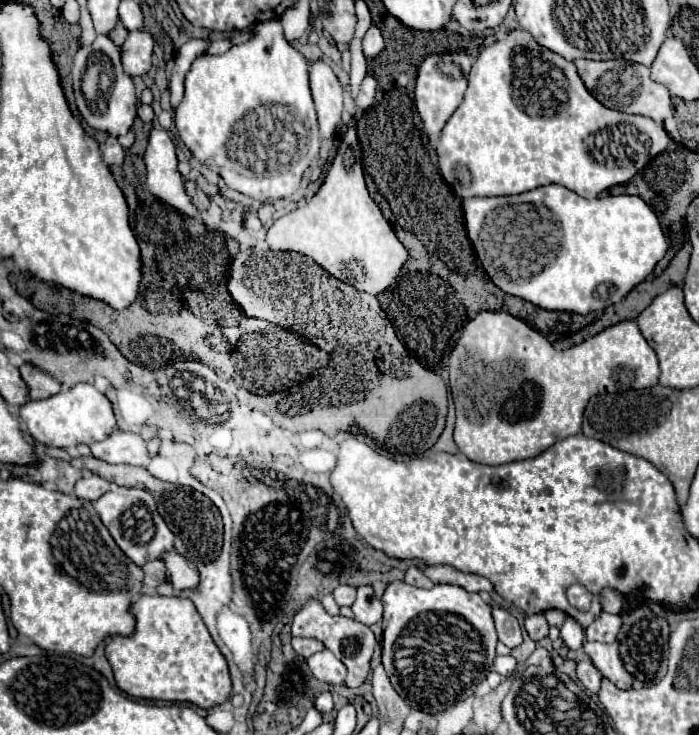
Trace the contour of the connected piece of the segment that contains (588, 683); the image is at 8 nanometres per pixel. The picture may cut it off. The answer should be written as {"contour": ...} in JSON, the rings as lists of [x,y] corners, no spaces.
{"contour":[[[578,662],[576,674],[578,674],[578,680],[596,696],[600,690],[600,682],[602,682],[602,676],[596,670],[596,666],[592,662]]]}

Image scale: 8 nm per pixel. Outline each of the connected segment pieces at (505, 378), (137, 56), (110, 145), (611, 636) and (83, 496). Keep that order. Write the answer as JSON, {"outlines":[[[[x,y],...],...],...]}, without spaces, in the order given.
{"outlines":[[[[480,312],[470,320],[450,354],[450,390],[456,404],[454,442],[472,462],[498,466],[542,454],[556,440],[580,432],[582,414],[592,396],[624,390],[652,388],[658,384],[660,368],[656,352],[648,346],[634,320],[620,322],[602,330],[568,350],[556,350],[540,332],[506,312]]],[[[130,32],[124,40],[124,44],[120,46],[120,60],[122,60],[122,68],[128,76],[146,76],[148,70],[152,68],[152,46],[154,46],[154,38],[144,32]]],[[[108,136],[108,140],[102,144],[102,158],[108,166],[124,164],[124,148],[118,144],[118,140],[114,136]]],[[[602,612],[600,618],[596,618],[588,628],[586,628],[586,638],[588,640],[596,640],[596,642],[614,642],[618,632],[620,632],[620,626],[622,626],[622,618],[620,616],[614,616],[614,614],[608,614],[608,612]]],[[[88,474],[84,478],[80,478],[76,482],[76,488],[74,488],[74,494],[80,498],[80,500],[88,500],[88,502],[94,502],[98,500],[104,492],[110,490],[110,482],[106,482],[104,478],[96,476],[96,474]]]]}

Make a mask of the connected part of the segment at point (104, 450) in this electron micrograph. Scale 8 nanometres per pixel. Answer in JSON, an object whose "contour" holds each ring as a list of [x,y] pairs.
{"contour":[[[114,432],[102,442],[90,446],[92,456],[108,464],[130,464],[130,466],[148,466],[150,456],[146,442],[132,432]]]}

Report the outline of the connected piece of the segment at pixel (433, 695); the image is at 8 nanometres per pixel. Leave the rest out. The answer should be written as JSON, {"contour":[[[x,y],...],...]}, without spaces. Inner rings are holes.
{"contour":[[[390,582],[382,594],[382,604],[382,666],[392,686],[410,708],[436,714],[476,692],[476,686],[488,676],[492,668],[496,656],[494,648],[498,642],[492,608],[480,598],[480,594],[466,592],[464,588],[452,584],[436,584],[434,588],[424,590],[406,582]]]}

